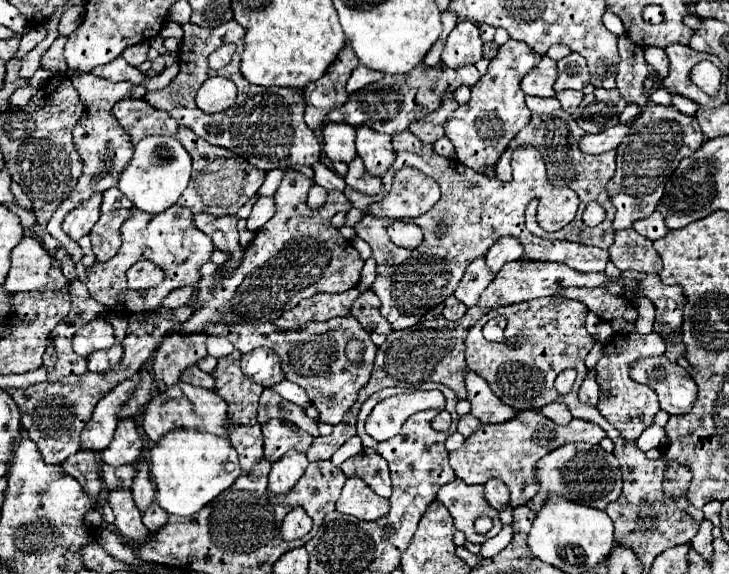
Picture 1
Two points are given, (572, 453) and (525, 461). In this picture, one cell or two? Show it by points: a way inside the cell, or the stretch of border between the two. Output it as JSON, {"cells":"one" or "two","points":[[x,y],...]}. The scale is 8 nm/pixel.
{"cells":"two","points":[[525,505],[534,499],[535,494],[538,492],[538,483],[534,473],[538,461],[543,456],[549,454],[549,452],[555,451],[564,445]]}

